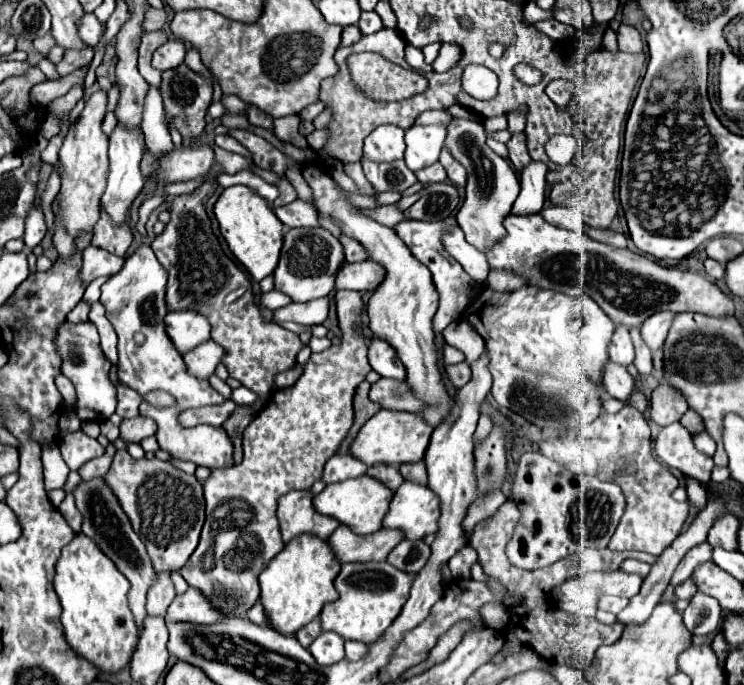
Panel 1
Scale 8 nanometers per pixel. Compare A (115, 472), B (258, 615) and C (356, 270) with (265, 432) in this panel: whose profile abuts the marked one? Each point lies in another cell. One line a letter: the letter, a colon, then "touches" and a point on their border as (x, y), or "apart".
A: touches (200, 530)
B: touches (251, 607)
C: touches (348, 290)

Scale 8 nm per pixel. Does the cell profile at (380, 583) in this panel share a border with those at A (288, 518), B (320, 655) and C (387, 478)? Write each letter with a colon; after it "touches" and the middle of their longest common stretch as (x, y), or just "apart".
A: apart
B: touches (335, 632)
C: apart

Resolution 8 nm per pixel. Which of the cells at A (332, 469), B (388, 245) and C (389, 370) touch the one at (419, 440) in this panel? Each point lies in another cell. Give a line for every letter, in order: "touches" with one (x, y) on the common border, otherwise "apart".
A: touches (357, 458)
B: touches (427, 421)
C: apart

